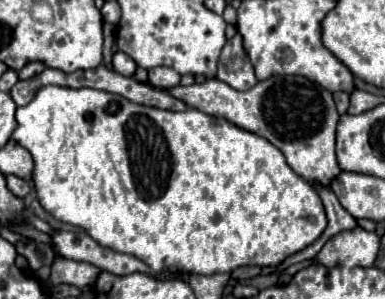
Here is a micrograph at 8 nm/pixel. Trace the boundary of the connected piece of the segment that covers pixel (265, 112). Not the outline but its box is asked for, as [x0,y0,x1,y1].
[169,77,341,189]

